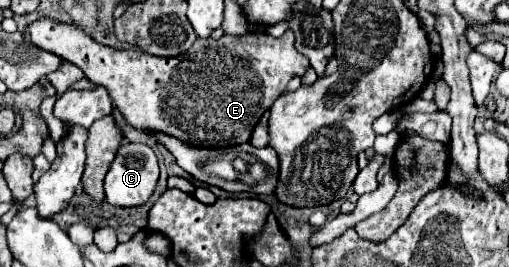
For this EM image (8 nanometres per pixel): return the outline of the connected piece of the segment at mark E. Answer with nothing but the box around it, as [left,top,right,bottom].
[26,17,310,149]

